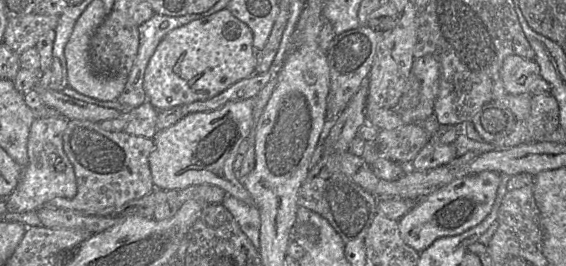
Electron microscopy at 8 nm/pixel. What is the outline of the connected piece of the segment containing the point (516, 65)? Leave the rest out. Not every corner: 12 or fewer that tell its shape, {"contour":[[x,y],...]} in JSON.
{"contour":[[507,56],[501,79],[507,93],[529,93],[539,65]]}

